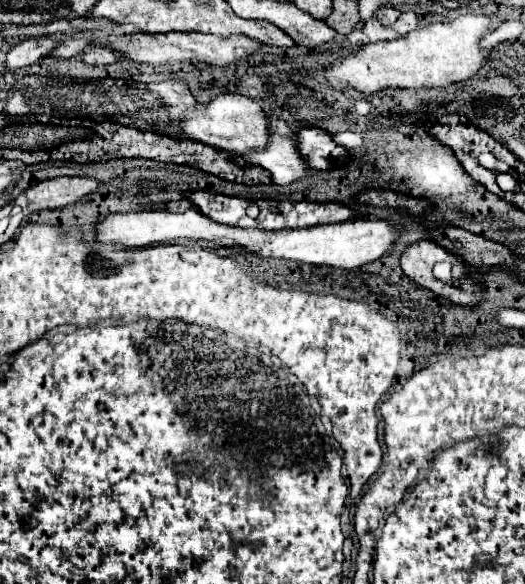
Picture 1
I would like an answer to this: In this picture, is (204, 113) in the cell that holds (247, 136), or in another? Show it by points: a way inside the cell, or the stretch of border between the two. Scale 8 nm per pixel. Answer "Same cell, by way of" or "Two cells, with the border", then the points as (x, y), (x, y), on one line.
Same cell, by way of (218, 118)

